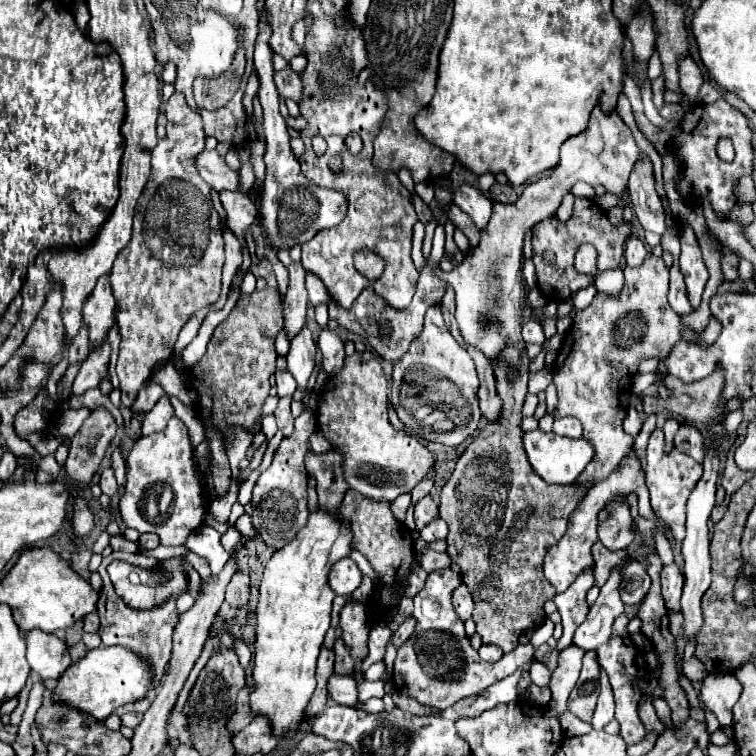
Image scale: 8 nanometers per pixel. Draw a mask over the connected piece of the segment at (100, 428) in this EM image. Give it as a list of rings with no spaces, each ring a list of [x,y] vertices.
[[[98,406],[90,412],[90,416],[84,420],[80,430],[72,438],[70,454],[64,464],[66,474],[74,482],[88,486],[106,454],[110,440],[116,434],[116,428],[118,426],[112,414],[104,406]]]

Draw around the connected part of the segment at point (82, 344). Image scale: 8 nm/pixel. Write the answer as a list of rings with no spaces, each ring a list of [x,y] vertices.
[[[84,324],[82,330],[78,332],[78,336],[70,342],[68,346],[68,360],[70,364],[76,364],[76,362],[82,362],[90,352],[90,344],[88,344],[88,326]]]

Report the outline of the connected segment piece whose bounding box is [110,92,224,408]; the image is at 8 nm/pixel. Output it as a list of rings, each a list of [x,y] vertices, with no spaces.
[[[174,92],[166,102],[166,138],[158,142],[152,152],[152,180],[150,186],[142,192],[136,212],[134,212],[134,232],[130,244],[118,254],[110,286],[116,298],[116,326],[120,330],[120,356],[116,362],[116,374],[120,378],[122,404],[130,408],[144,382],[150,380],[154,368],[172,356],[172,346],[178,338],[180,328],[188,318],[218,300],[220,296],[220,278],[224,266],[224,240],[220,228],[220,216],[212,206],[210,186],[198,176],[194,156],[204,150],[204,130],[200,114],[196,114],[184,100],[180,92]]]

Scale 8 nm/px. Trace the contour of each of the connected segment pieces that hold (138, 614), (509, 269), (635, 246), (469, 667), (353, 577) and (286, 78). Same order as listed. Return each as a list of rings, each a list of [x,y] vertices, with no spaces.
[[[112,552],[110,556],[106,556],[98,568],[100,576],[102,576],[102,590],[100,590],[100,600],[98,600],[98,616],[100,616],[100,628],[98,628],[98,634],[100,634],[100,640],[104,646],[114,646],[114,644],[122,644],[138,654],[142,654],[144,658],[148,658],[154,666],[154,680],[160,682],[160,678],[164,676],[166,672],[166,664],[170,660],[170,654],[172,654],[172,630],[174,630],[174,624],[178,622],[178,610],[174,606],[176,598],[168,600],[164,606],[160,608],[154,608],[154,610],[132,610],[128,608],[120,598],[118,594],[114,592],[114,586],[108,578],[108,572],[106,572],[106,566],[110,560],[126,560],[134,566],[140,566],[140,568],[154,568],[156,566],[156,558],[148,556],[148,554],[130,554],[130,552]]]
[[[600,106],[594,108],[592,116],[590,116],[590,124],[584,132],[580,132],[578,136],[568,138],[562,148],[560,148],[560,164],[546,172],[544,178],[540,178],[538,182],[532,182],[526,186],[526,190],[522,192],[522,196],[518,198],[516,204],[494,204],[494,212],[492,218],[488,222],[488,228],[482,232],[482,240],[478,244],[478,248],[474,250],[472,256],[466,256],[464,262],[460,266],[456,266],[452,272],[444,274],[446,282],[452,284],[454,292],[456,292],[456,320],[460,326],[460,332],[464,336],[464,340],[482,350],[486,354],[486,358],[490,362],[494,362],[494,358],[500,354],[500,350],[504,348],[504,338],[510,338],[512,342],[520,342],[522,334],[520,334],[520,316],[522,316],[522,304],[524,304],[524,280],[520,274],[522,268],[522,246],[524,246],[524,232],[528,228],[532,228],[534,224],[546,220],[548,216],[554,214],[554,210],[560,206],[564,194],[570,192],[570,188],[574,186],[574,182],[588,182],[590,186],[604,186],[610,194],[622,194],[626,190],[628,184],[628,176],[634,170],[636,162],[640,160],[640,150],[634,142],[634,136],[630,132],[630,128],[620,120],[620,116],[616,112],[612,114],[604,114],[600,110]]]
[[[630,236],[628,242],[626,242],[626,248],[624,248],[624,258],[626,258],[626,264],[636,268],[636,266],[642,266],[644,258],[646,258],[648,250],[644,246],[644,242],[636,236]]]
[[[450,568],[434,570],[428,574],[426,586],[414,596],[414,616],[416,630],[412,636],[398,648],[398,656],[394,660],[392,682],[398,692],[416,698],[420,704],[430,706],[440,712],[454,706],[458,700],[482,692],[486,686],[510,676],[522,664],[532,660],[534,646],[532,642],[518,644],[510,654],[500,658],[498,662],[482,662],[478,650],[472,648],[462,618],[456,614],[452,606],[452,592],[462,584],[458,572]]]
[[[344,558],[340,562],[334,564],[334,568],[330,570],[330,576],[328,576],[328,582],[330,582],[330,588],[340,594],[340,596],[348,596],[352,594],[360,582],[362,582],[362,572],[358,570],[356,562],[350,560],[350,558]]]
[[[290,66],[276,72],[274,82],[278,84],[278,92],[282,92],[282,100],[292,98],[298,102],[302,98],[302,80]]]

